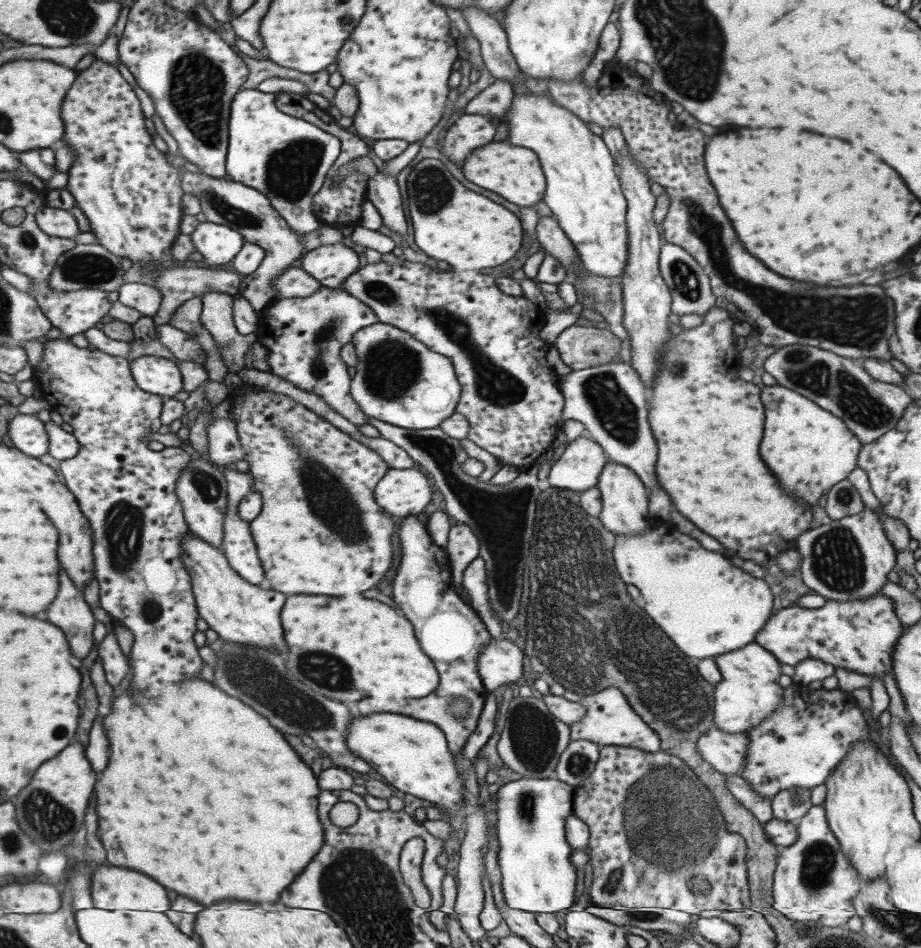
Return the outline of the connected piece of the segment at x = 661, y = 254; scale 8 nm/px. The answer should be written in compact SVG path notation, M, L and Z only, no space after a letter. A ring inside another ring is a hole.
M665 242L661 244L658 252L658 271L669 289L673 314L693 314L702 317L707 310L714 307L715 296L711 293L707 276L703 274L695 259L681 247Z

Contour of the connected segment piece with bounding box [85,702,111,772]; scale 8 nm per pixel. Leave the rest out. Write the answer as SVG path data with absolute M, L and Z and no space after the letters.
M99 702L97 718L93 720L93 726L89 730L89 744L85 748L85 756L91 762L91 768L95 772L103 770L109 762L109 742L107 742L103 724L101 724L103 718L109 714L109 708L111 708L111 702Z

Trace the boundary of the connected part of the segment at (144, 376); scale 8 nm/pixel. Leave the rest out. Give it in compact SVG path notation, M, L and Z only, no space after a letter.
M141 355L129 362L130 376L137 388L163 398L183 392L177 365L162 357Z

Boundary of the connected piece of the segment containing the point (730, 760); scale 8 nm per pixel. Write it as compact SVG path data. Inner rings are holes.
M714 725L697 738L697 753L717 772L737 776L741 774L749 739L745 733L721 732Z

